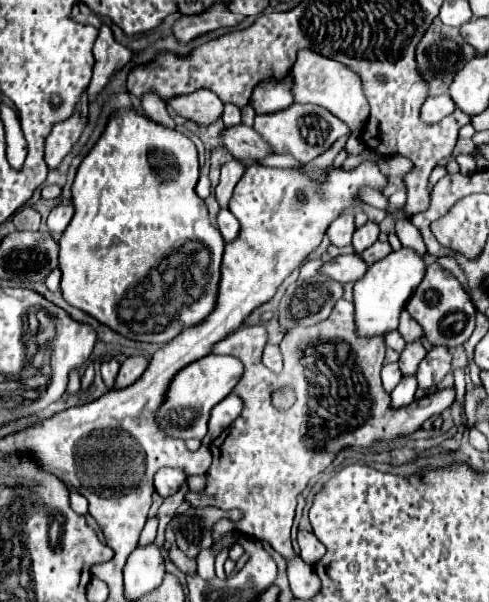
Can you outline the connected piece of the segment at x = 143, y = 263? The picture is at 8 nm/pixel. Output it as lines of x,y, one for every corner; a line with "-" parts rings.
121,110
117,112
99,142
93,146
93,150
83,158
75,182
73,182
73,204
75,204
75,216
71,224
65,228
65,232
59,238
59,270
61,270
61,294
65,302
71,306
87,312
95,320
99,320
103,326
109,326
117,334
129,338
129,340
139,340
139,342
155,342
155,344
165,344
173,340
175,334
181,332
181,328
197,324
211,312
215,306
215,294
219,286
219,276
221,276
221,256
223,256
223,236
219,234
217,228
213,228
209,220
209,212
205,202
197,196
195,184
199,180
199,162
197,162
197,148
195,144
183,136
181,132
167,130
161,124
155,124
153,120
139,116
135,110

